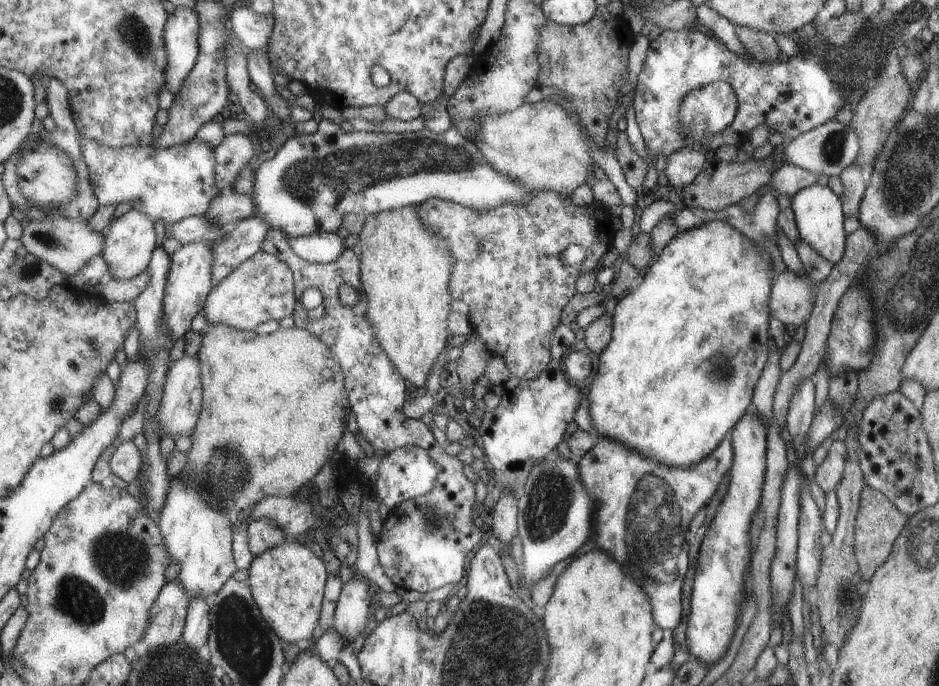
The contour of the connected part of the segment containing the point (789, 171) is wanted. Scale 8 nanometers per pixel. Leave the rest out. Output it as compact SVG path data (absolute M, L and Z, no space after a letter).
M783 163L771 175L767 188L771 190L772 194L786 194L792 197L798 190L813 183L827 185L828 178L827 175L816 176L816 174L804 168Z

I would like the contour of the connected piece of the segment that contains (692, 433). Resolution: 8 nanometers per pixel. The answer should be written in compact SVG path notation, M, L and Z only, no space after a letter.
M709 221L704 222L696 227L688 228L687 230L678 232L665 246L659 251L659 254L656 254L655 258L651 260L651 263L646 268L642 276L642 281L636 286L631 286L630 289L625 293L625 295L620 298L616 305L612 307L612 331L610 343L598 354L598 364L595 374L592 376L592 381L588 386L587 398L590 402L589 405L589 414L590 419L593 425L593 428L596 430L597 436L601 435L602 437L609 437L613 441L621 441L626 447L629 447L632 451L640 452L646 459L655 459L668 467L679 467L687 468L691 465L697 464L704 459L704 456L710 454L715 447L725 438L727 431L730 431L735 423L741 419L741 416L745 414L745 408L751 402L751 397L753 394L753 387L760 377L762 368L765 364L765 356L767 356L767 314L770 314L770 310L767 310L767 298L770 298L769 288L771 288L771 264L767 260L767 254L761 252L759 247L756 245L756 242L751 242L750 238L745 236L743 233L740 233L735 227L724 223L723 221Z

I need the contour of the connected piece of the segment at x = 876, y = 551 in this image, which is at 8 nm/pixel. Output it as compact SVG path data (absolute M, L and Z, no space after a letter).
M864 484L861 487L858 509L854 520L854 539L852 547L859 572L862 576L862 587L867 584L870 576L878 570L881 564L888 559L889 553L893 550L894 540L902 531L905 524L909 522L909 516L901 512L882 492Z

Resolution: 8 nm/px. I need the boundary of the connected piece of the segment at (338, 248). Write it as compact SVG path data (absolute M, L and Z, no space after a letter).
M315 232L314 235L289 237L284 234L288 247L303 260L311 263L330 263L343 252L343 239L336 233Z

